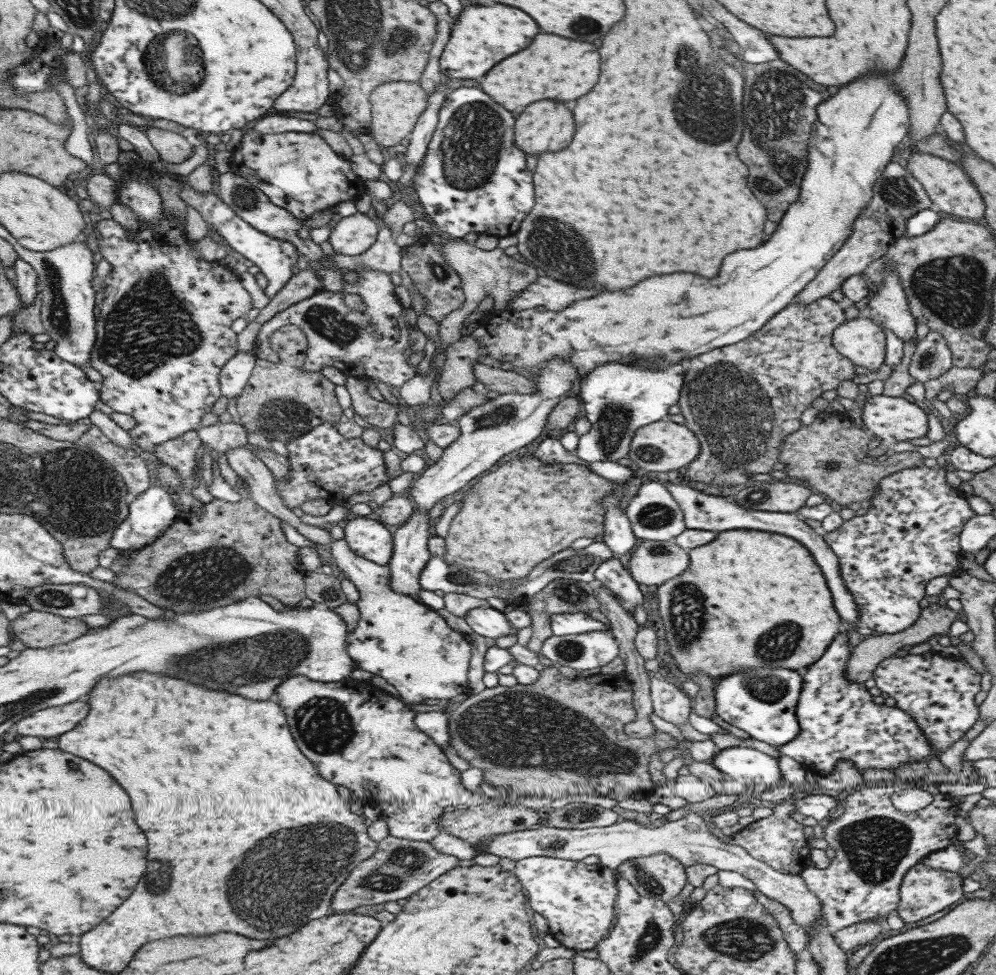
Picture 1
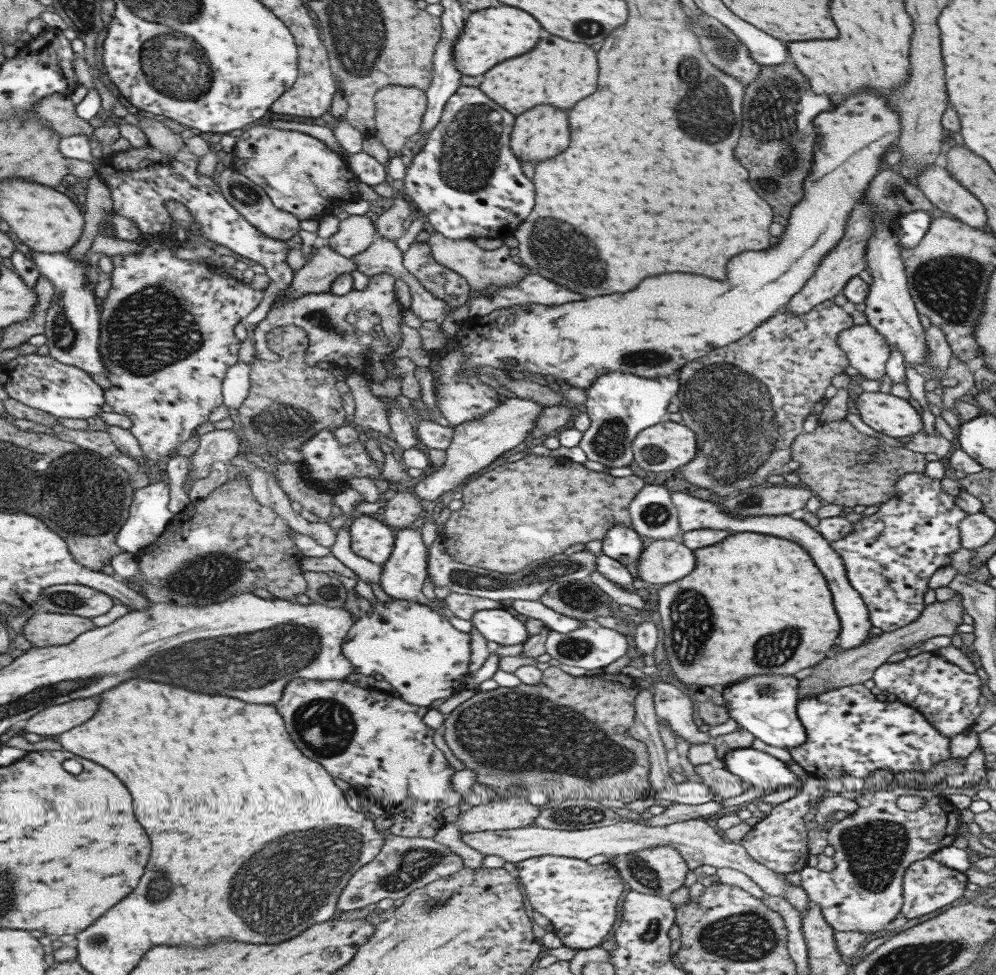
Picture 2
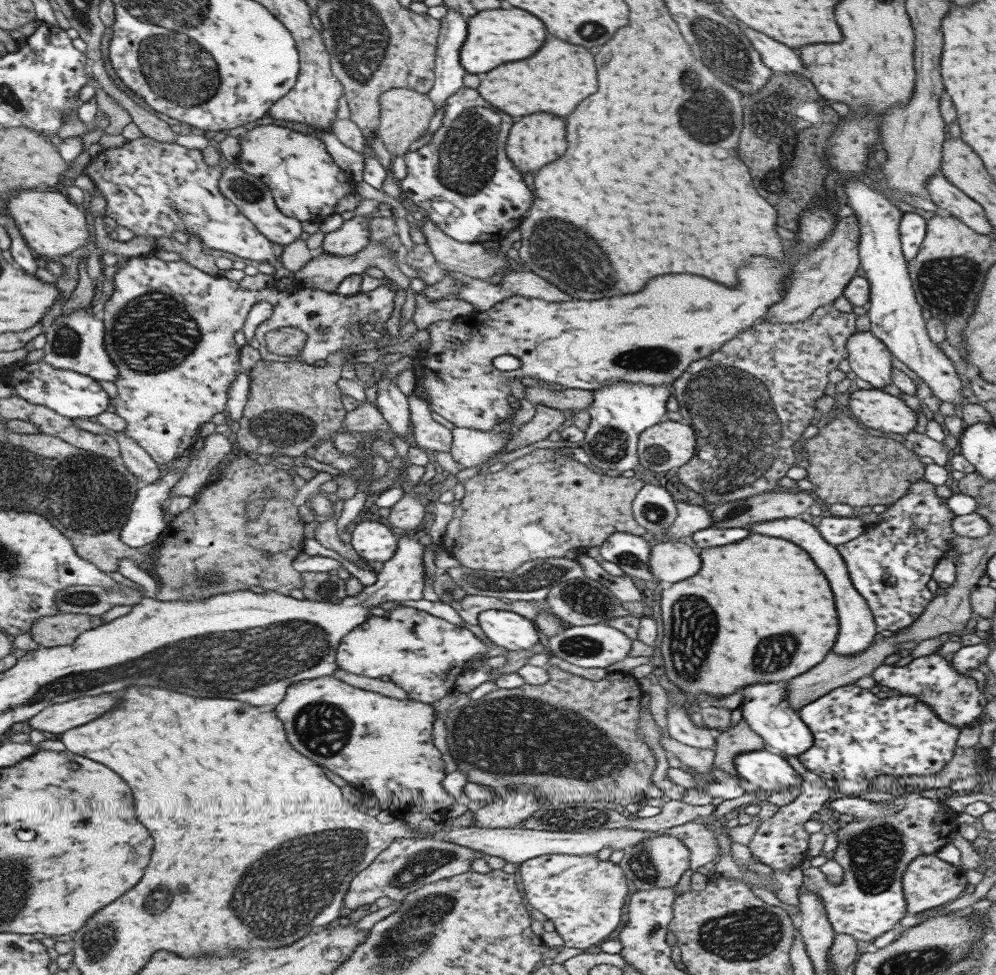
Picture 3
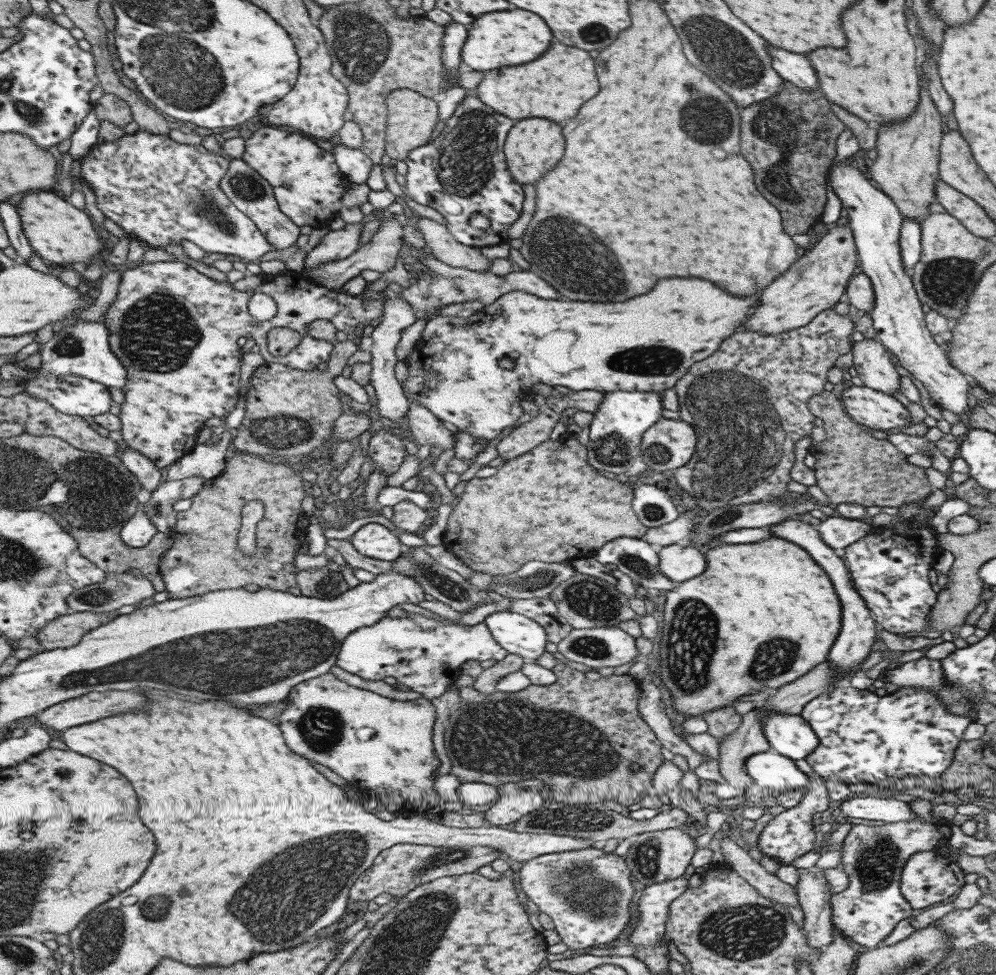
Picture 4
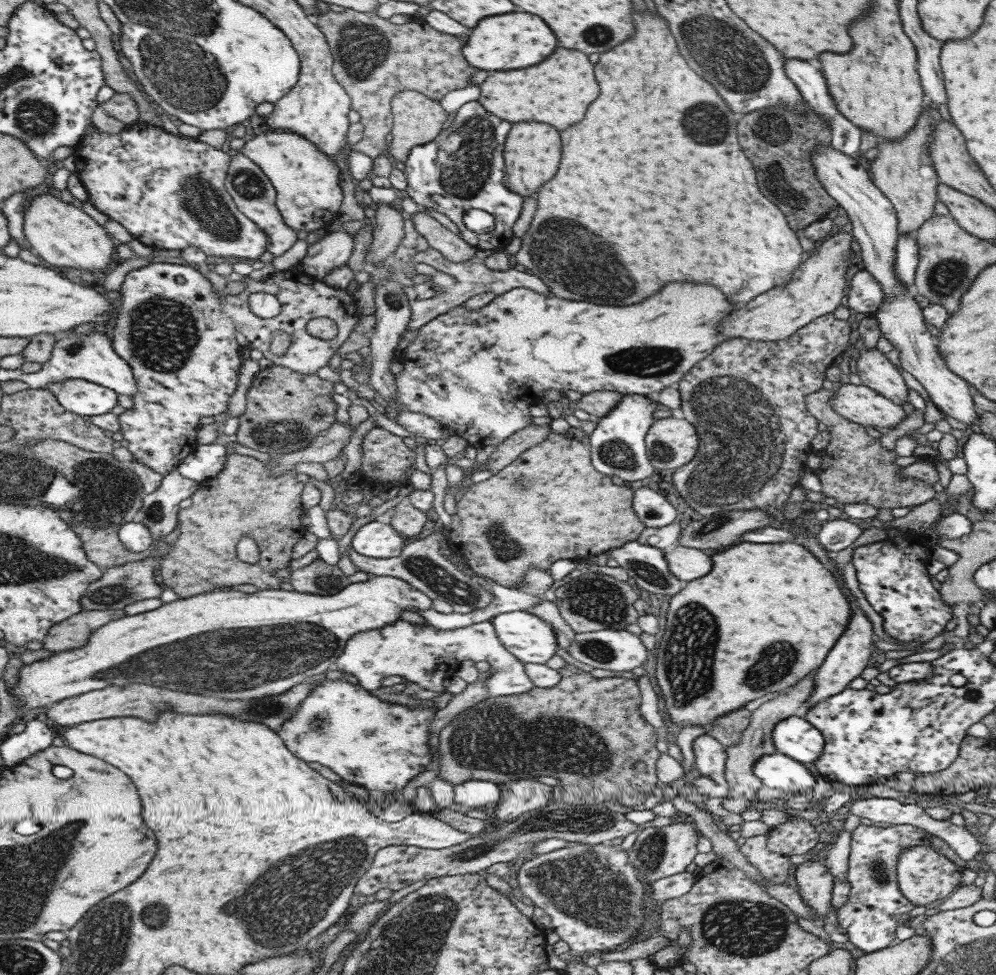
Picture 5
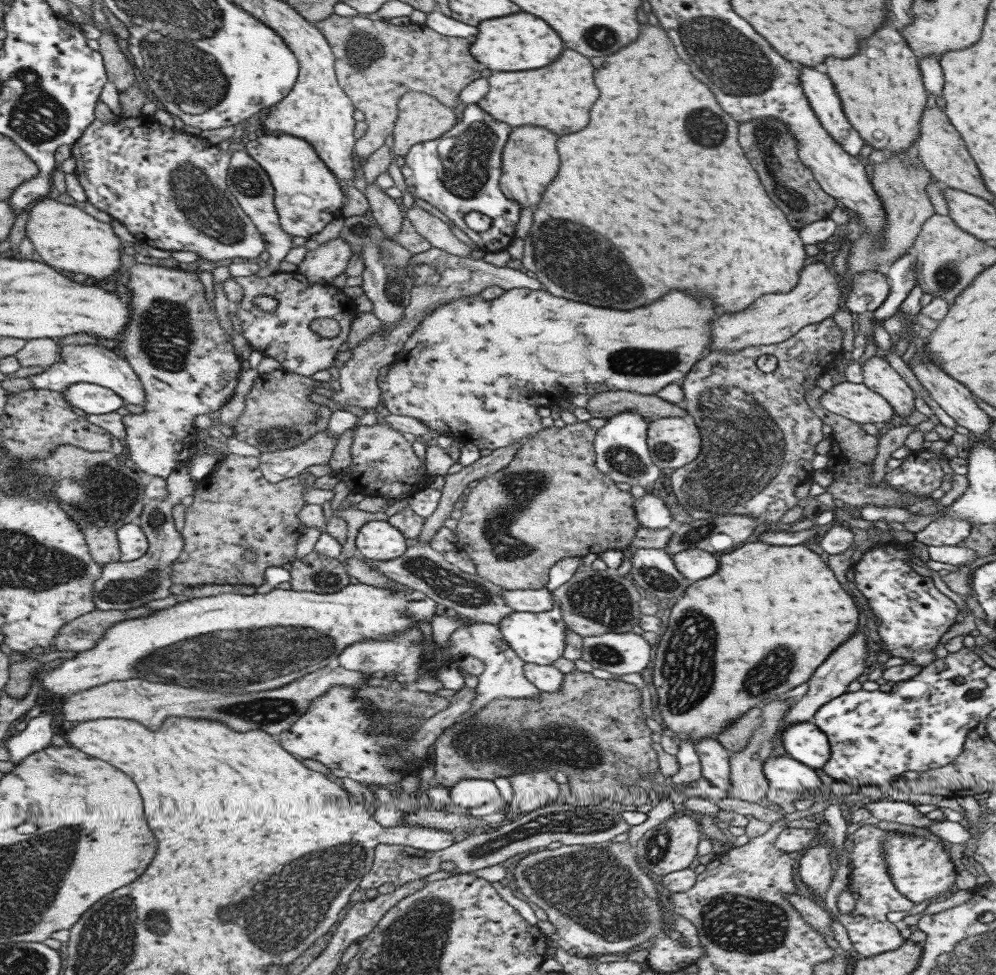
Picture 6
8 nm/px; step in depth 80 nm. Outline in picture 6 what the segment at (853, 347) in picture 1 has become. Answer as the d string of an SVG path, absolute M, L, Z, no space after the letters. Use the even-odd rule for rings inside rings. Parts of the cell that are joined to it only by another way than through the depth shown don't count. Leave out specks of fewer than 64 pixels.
M870 356L861 366L862 383L877 394L891 406L893 414L906 418L915 406L913 391L907 383L897 374L885 360L884 356Z

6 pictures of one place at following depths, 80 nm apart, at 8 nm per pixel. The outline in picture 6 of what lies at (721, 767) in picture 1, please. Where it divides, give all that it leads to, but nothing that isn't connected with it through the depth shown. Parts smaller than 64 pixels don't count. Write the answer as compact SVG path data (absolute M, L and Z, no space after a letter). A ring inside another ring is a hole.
M788 756L768 757L763 762L763 777L768 781L768 787L777 790L799 792L821 786L821 781L813 769Z

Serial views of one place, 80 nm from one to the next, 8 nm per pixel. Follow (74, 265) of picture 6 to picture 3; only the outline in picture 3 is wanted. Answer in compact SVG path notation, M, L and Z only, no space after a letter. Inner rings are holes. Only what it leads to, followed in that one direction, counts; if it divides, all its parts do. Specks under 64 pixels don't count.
M17 190L15 194L11 194L11 198L7 198L5 209L15 219L18 229L35 254L49 259L62 258L65 254L71 254L77 248L85 246L91 240L89 224L85 214L77 208L77 204L71 204L69 197L61 190L37 190Z

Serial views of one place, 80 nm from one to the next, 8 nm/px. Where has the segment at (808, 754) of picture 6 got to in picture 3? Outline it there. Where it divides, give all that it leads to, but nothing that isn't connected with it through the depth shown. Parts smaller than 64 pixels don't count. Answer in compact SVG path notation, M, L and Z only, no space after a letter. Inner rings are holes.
M768 682L755 683L744 686L741 689L743 692L743 700L738 705L741 713L741 718L747 723L751 731L762 738L762 742L769 746L770 750L779 755L785 756L801 756L805 751L811 748L812 736L811 731L803 724L803 721L798 717L784 697L787 682Z

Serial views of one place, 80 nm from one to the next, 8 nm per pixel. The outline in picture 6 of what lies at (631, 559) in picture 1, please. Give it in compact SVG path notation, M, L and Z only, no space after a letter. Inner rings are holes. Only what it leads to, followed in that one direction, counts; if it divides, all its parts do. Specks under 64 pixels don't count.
M697 548L677 552L670 557L677 572L691 582L711 576L718 565L716 554Z

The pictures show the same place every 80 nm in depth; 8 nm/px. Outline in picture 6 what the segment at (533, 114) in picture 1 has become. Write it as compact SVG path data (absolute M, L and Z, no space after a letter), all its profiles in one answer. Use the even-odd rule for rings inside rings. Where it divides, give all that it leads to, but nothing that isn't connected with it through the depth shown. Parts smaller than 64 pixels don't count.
M516 126L509 131L500 158L501 172L498 187L508 199L518 202L521 209L537 204L541 192L555 176L559 166L557 139L556 134L542 126Z

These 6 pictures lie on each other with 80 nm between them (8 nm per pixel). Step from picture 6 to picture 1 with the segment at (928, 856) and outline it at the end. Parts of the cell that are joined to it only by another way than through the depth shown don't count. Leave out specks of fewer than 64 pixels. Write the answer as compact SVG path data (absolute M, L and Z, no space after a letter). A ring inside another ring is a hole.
M920 862L911 866L903 875L903 880L899 886L899 904L895 908L897 916L903 922L917 922L921 918L927 918L949 905L954 906L963 900L964 893L961 885L963 878L956 872L947 870L937 870L930 868Z

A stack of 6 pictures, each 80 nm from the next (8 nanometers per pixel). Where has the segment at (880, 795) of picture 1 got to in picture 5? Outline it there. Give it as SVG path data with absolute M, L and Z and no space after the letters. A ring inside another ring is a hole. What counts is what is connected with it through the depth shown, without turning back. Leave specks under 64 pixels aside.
M907 824L877 828L857 826L851 832L845 878L849 884L849 898L836 908L838 925L845 931L847 940L864 953L875 952L898 942L894 938L895 921L900 914L909 912L913 906L899 892L896 884L897 859L908 846L930 844L929 834Z

